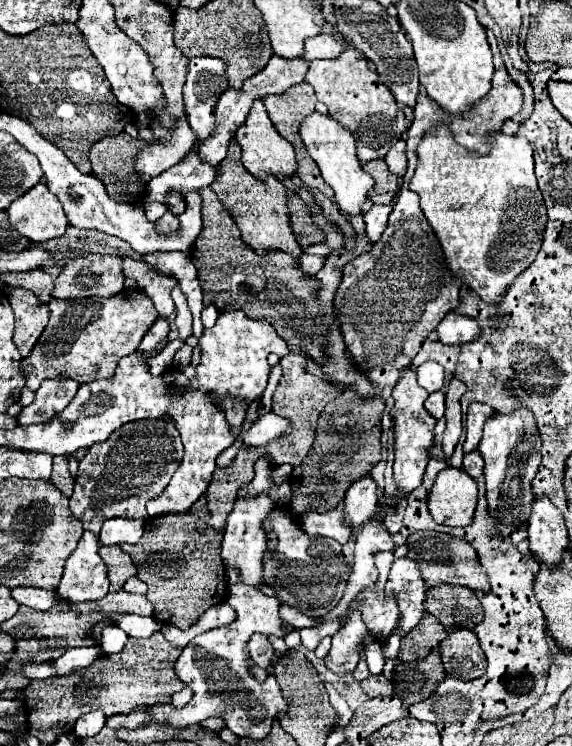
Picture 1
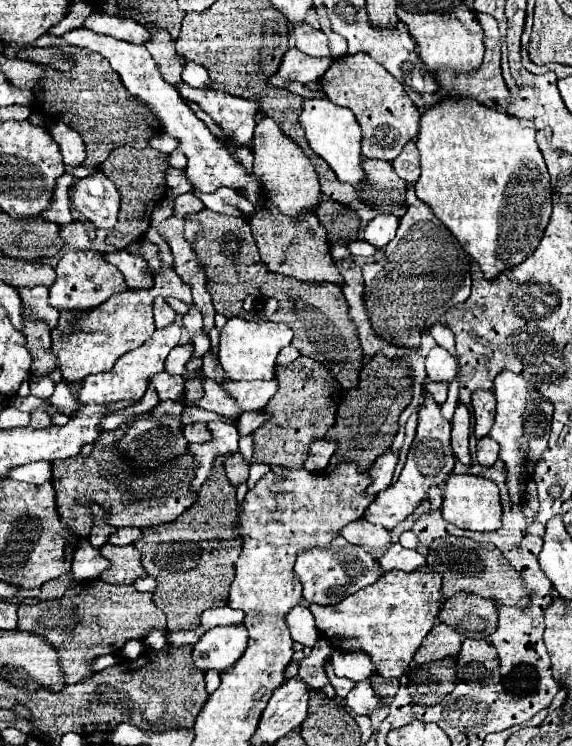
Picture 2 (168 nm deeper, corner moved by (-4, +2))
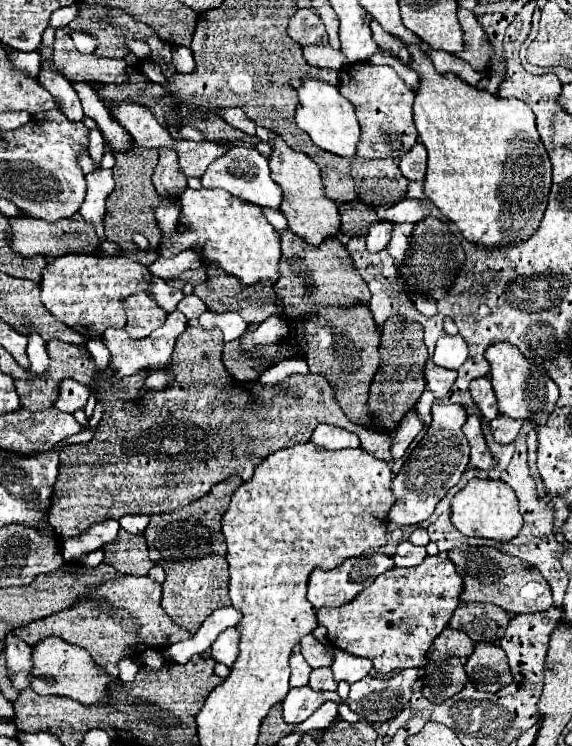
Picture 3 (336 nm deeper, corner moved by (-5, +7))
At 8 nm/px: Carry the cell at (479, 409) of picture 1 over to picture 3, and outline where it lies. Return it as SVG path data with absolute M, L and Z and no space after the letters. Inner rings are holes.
M487 377L473 379L473 385L469 387L469 393L471 393L473 401L477 403L485 421L493 421L497 417L497 399L495 399L491 381Z

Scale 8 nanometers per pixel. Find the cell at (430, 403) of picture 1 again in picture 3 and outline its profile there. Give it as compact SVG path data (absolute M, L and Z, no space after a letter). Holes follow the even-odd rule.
M431 365L429 369L425 369L425 381L427 381L427 387L429 391L435 395L435 397L445 397L453 383L455 383L455 377L457 377L457 371L449 371L449 369L441 369L437 365Z

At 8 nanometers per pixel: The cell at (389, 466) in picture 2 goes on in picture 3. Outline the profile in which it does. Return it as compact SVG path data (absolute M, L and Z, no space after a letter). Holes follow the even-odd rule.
M411 409L411 411L403 417L399 429L397 429L395 435L393 435L393 441L391 441L391 457L393 457L393 461L397 461L397 459L403 457L405 449L407 449L409 443L417 437L417 433L421 431L421 427L423 427L423 425L421 425L417 413Z

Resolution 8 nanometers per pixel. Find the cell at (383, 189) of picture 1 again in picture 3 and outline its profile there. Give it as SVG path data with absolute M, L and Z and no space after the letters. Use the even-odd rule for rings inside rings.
M351 159L357 199L369 207L391 207L405 199L409 179L401 175L393 159Z

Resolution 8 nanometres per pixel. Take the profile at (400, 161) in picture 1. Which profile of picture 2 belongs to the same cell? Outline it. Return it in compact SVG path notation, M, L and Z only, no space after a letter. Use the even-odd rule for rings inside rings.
M408 142L398 158L392 160L392 166L396 174L406 182L416 182L420 176L420 164L418 164L418 148L414 142Z

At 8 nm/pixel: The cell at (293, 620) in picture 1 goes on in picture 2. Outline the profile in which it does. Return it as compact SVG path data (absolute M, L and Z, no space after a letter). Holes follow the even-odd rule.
M422 566L414 572L392 570L380 576L372 586L364 586L356 594L344 598L336 606L310 606L320 634L340 652L364 652L384 678L400 678L412 662L426 634L434 628L444 604L440 592L442 576Z

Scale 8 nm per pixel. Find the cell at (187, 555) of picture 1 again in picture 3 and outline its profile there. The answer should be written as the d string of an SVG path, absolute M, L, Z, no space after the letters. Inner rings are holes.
M231 475L217 483L199 501L193 501L185 509L153 515L145 529L145 539L149 547L151 561L161 565L167 573L161 595L161 605L165 613L185 631L193 633L215 609L231 605L229 601L229 563L227 545L221 533L221 519L229 507L231 495L243 485L239 475Z

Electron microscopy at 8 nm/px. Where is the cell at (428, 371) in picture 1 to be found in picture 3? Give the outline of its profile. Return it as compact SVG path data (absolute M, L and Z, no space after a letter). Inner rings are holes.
M461 335L439 337L433 353L433 363L443 369L459 369L467 361L467 345Z

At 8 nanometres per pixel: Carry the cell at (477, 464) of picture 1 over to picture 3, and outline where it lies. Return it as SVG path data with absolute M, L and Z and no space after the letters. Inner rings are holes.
M497 417L497 419L493 419L489 425L491 425L493 439L495 439L499 445L509 445L509 443L515 441L517 431L521 429L523 421L509 421L509 417Z

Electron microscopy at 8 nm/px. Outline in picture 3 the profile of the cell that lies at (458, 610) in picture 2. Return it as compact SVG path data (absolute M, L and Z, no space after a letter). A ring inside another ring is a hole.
M475 601L475 603L461 603L451 621L449 627L465 631L473 641L489 641L489 643L499 643L499 639L505 635L507 623L509 623L509 613L505 609Z

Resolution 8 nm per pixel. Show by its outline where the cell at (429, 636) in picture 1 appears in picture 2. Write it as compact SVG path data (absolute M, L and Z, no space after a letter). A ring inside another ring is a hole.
M436 624L434 630L424 638L414 660L418 664L426 664L426 662L448 658L448 656L458 656L462 642L464 638L456 630L452 630L452 626Z

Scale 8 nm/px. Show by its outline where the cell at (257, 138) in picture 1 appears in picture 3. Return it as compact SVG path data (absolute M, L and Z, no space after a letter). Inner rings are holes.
M275 135L275 145L269 155L271 165L271 177L273 181L283 189L283 201L281 201L281 213L287 217L289 229L309 241L311 245L321 243L325 237L339 233L339 213L335 201L325 197L323 181L317 163L313 163L311 157L305 153L293 151L279 135Z

